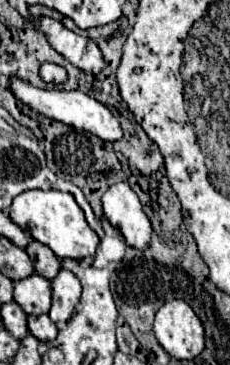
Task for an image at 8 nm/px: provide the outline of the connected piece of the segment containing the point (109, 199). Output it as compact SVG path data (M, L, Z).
M115 183L103 195L103 213L107 221L117 227L127 245L135 249L147 249L151 243L151 221L143 211L137 193L129 183Z

